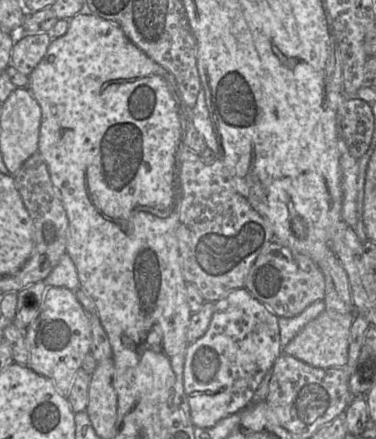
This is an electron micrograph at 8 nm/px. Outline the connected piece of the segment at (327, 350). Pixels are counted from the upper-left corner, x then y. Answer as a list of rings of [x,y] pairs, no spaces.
[[[324,310],[319,316],[308,322],[282,349],[282,352],[316,368],[344,366],[348,361],[350,328],[355,316],[355,313]]]

